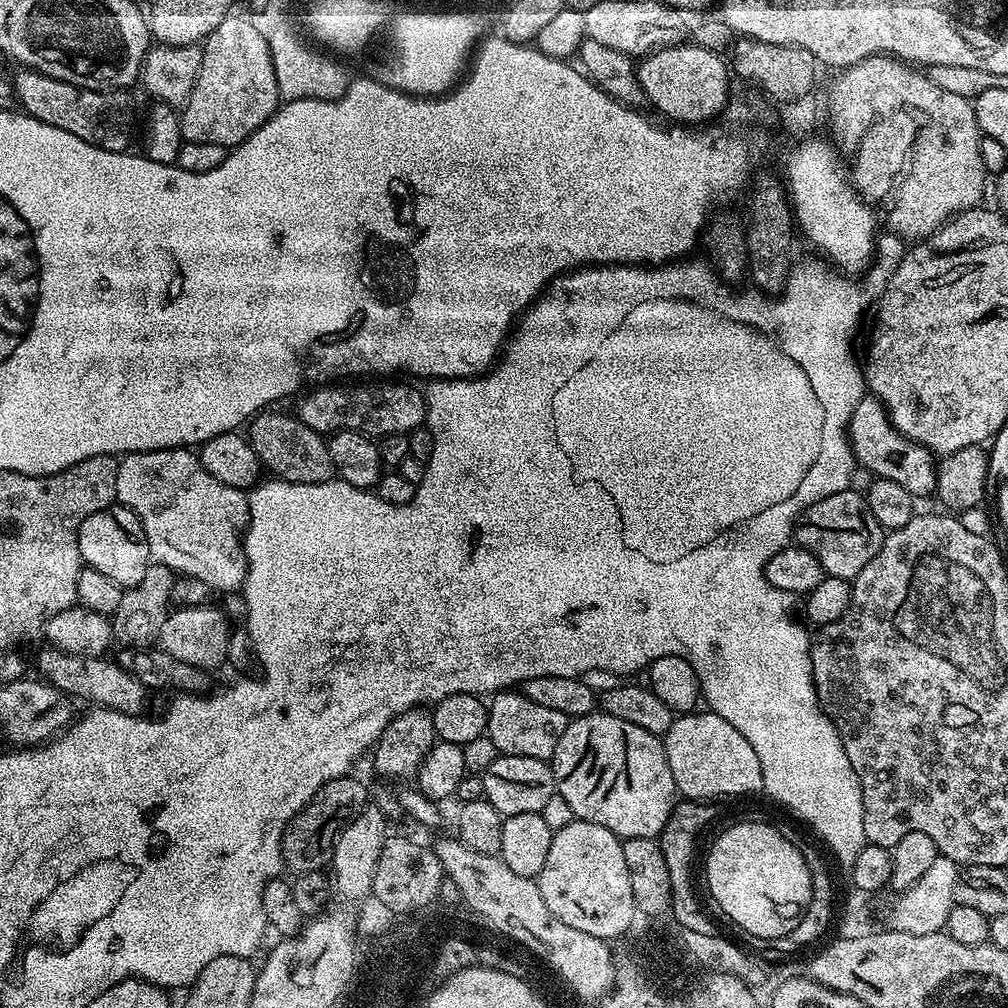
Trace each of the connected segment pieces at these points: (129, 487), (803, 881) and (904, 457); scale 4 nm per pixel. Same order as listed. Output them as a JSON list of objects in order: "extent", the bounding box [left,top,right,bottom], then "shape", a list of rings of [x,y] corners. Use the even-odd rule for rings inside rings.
[{"extent":[116,448,248,594],"shape":[[[163,448],[157,452],[127,453],[118,463],[116,499],[123,507],[130,509],[142,522],[142,530],[146,534],[148,543],[148,554],[155,563],[165,564],[167,568],[171,568],[181,577],[193,576],[196,580],[202,581],[209,590],[216,591],[217,588],[221,594],[243,589],[244,579],[248,573],[248,559],[244,553],[244,534],[248,527],[248,497],[241,489],[226,486],[222,482],[218,482],[218,478],[210,478],[210,474],[206,474],[206,470],[200,465],[200,457],[195,451],[188,448]]]},{"extent":[704,820,812,940],"shape":[[[752,820],[749,824],[736,824],[728,828],[712,844],[708,861],[704,864],[704,876],[708,879],[708,892],[716,899],[716,904],[741,928],[749,932],[749,937],[779,940],[787,937],[800,921],[812,897],[810,870],[802,858],[799,847],[791,844],[772,824],[759,824]]]},{"extent":[848,394,938,498],"shape":[[[871,394],[865,395],[864,399],[858,402],[858,406],[848,423],[848,444],[852,447],[855,463],[859,467],[861,464],[862,467],[869,468],[873,472],[871,474],[873,477],[898,482],[898,486],[906,486],[906,490],[910,490],[910,494],[914,498],[921,498],[920,496],[931,497],[935,493],[938,464],[933,453],[922,447],[921,444],[915,444],[913,440],[907,440],[892,424],[892,420],[888,417],[888,412],[884,408],[884,403],[876,399],[875,396]]]}]

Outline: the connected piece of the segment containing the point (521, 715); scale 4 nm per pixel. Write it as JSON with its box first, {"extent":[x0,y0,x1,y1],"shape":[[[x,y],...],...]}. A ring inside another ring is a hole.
{"extent":[486,690,569,761],"shape":[[[505,690],[491,697],[486,734],[494,742],[497,753],[551,761],[558,738],[562,738],[569,719],[566,714],[558,714],[558,710],[549,710],[547,706],[538,706],[538,702],[530,702],[523,691]]]}

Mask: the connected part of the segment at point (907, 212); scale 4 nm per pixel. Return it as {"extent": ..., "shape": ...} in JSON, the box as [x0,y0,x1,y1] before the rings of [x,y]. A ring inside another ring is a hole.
{"extent":[828,54,988,240],"shape":[[[883,54],[862,59],[837,76],[828,94],[828,114],[837,136],[835,139],[843,151],[856,153],[856,169],[853,167],[850,172],[853,184],[865,199],[882,200],[888,222],[896,233],[909,240],[927,239],[945,221],[983,201],[988,173],[982,162],[980,128],[967,97],[942,89],[929,79],[927,73]],[[888,122],[894,126],[890,132],[897,148],[910,150],[905,168],[898,168],[896,155],[888,158]]]}

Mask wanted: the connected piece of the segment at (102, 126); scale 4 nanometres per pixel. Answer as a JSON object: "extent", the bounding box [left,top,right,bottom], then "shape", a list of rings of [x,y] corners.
{"extent":[12,66,136,152],"shape":[[[23,66],[15,69],[12,76],[12,88],[20,99],[19,107],[38,122],[46,122],[46,126],[54,126],[58,130],[66,130],[66,134],[74,134],[74,138],[82,138],[82,142],[96,144],[107,152],[128,152],[128,143],[132,140],[132,127],[136,124],[136,108],[132,105],[132,92],[99,92],[86,90],[68,82],[58,82],[46,74],[36,72]]]}

